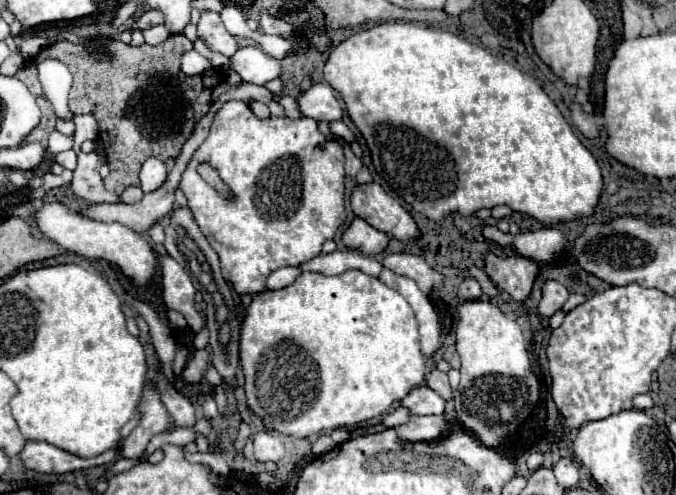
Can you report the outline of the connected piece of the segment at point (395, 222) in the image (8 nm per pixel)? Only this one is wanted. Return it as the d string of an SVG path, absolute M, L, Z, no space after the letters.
M378 183L358 185L352 193L350 205L352 211L374 229L380 229L402 243L420 237L420 229L412 215L396 199L386 195Z

